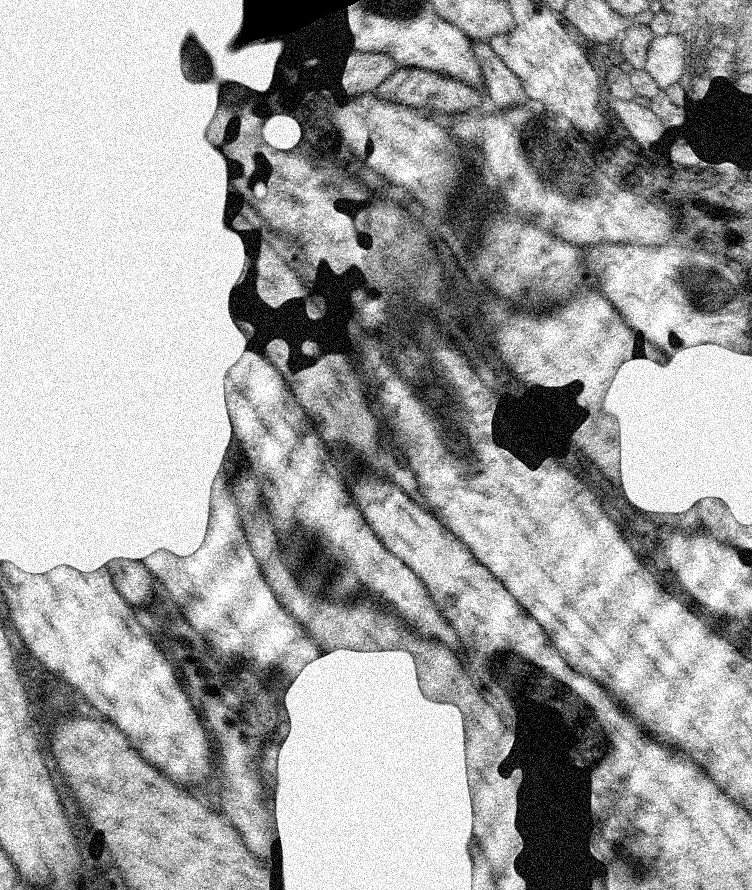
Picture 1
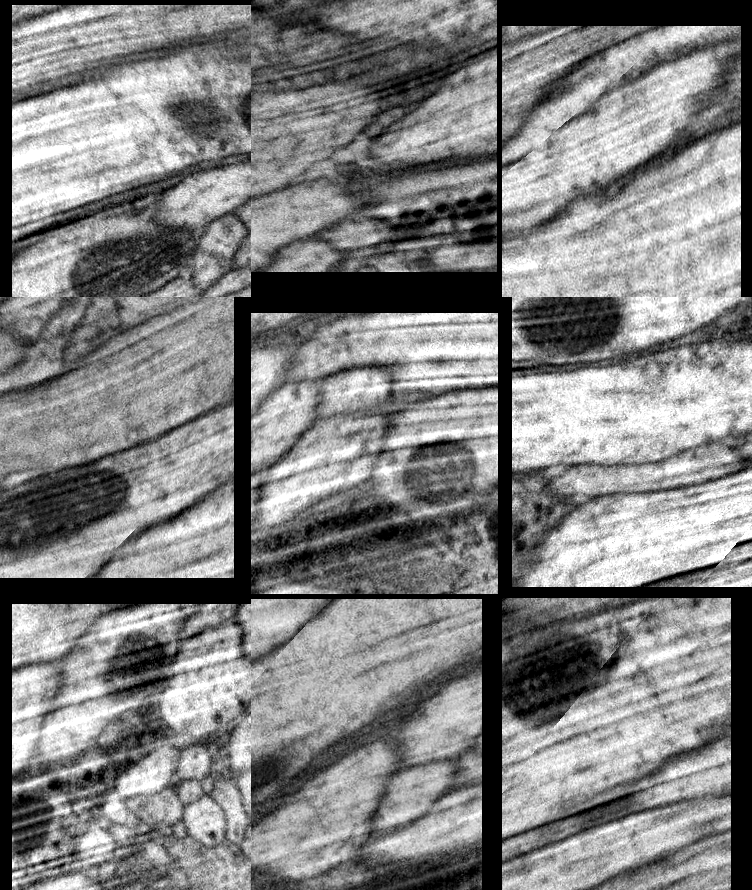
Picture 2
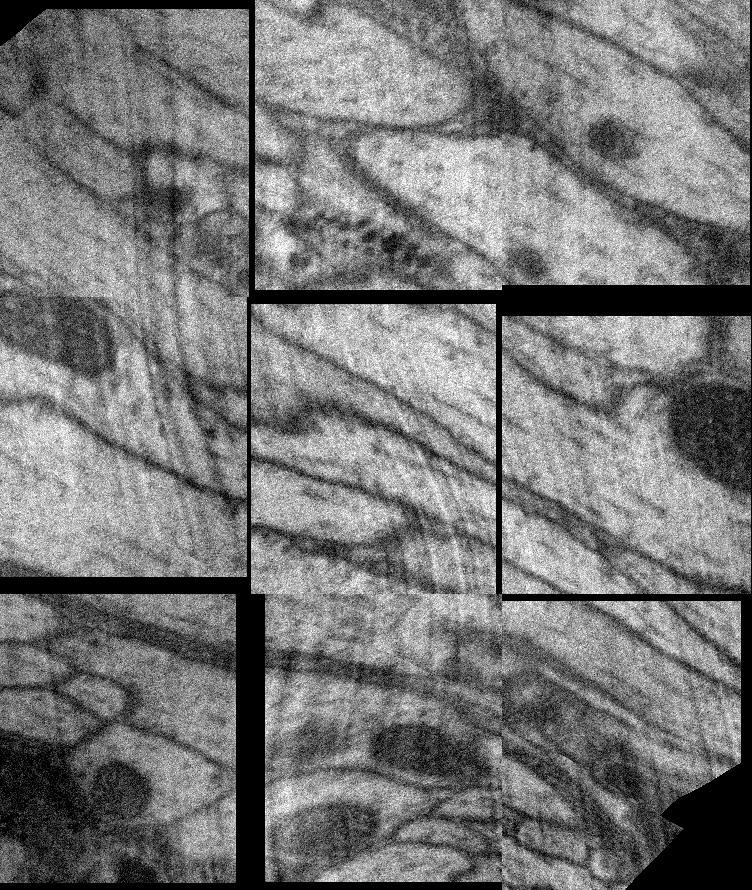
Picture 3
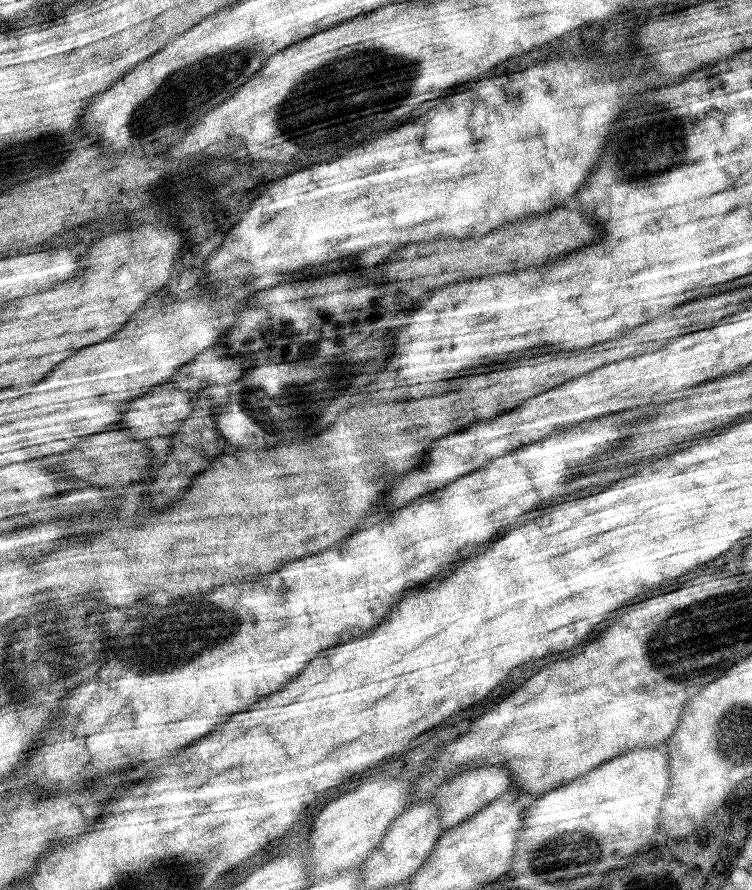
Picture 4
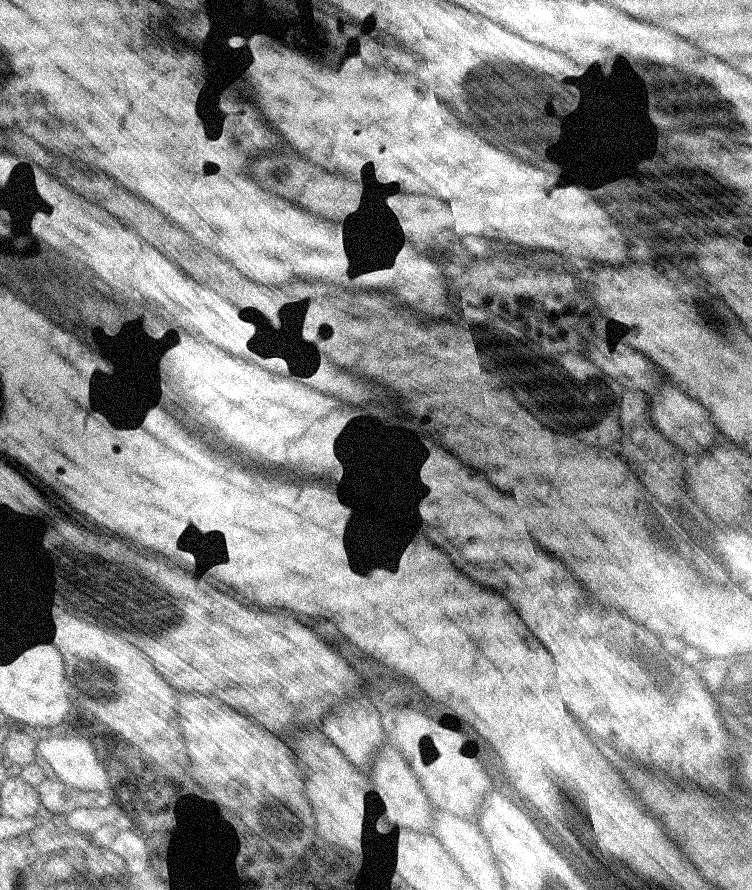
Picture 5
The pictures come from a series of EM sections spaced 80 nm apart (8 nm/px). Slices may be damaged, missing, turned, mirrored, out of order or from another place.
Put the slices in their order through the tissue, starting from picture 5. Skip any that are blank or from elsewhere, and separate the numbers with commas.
5, 4, 2, 3, 1

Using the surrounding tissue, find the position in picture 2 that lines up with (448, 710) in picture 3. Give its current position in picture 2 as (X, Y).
(85, 233)

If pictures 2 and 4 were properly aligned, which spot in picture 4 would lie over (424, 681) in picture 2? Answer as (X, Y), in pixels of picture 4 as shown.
(297, 807)

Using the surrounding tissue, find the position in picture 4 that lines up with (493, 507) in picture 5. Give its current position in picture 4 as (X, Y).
(349, 567)

